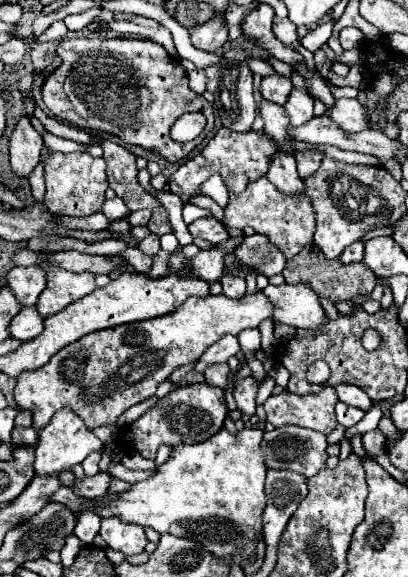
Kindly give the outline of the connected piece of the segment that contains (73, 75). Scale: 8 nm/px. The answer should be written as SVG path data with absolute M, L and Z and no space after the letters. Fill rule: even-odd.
M64 38L58 44L56 52L62 58L62 64L52 74L46 76L44 86L42 86L42 100L56 118L66 120L84 130L116 134L126 144L138 144L146 150L156 150L170 162L178 162L178 160L186 158L210 134L210 130L214 126L212 104L188 88L186 70L182 68L182 64L176 58L168 56L164 46L160 46L152 40L138 40L138 38L108 38L108 40L102 40L102 38L68 40L68 38ZM184 112L202 112L208 118L204 132L198 138L194 138L192 142L176 142L170 138L172 124Z

